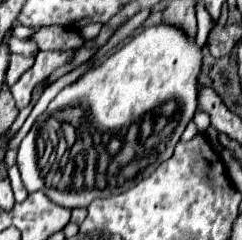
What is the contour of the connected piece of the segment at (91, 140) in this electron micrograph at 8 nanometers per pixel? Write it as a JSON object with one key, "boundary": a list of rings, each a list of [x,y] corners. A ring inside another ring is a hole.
{"boundary":[[[160,23],[152,27],[144,27],[134,33],[126,45],[108,55],[100,65],[90,69],[80,81],[64,87],[48,105],[48,109],[36,119],[30,133],[20,143],[18,151],[18,167],[22,173],[22,181],[28,193],[42,191],[50,201],[74,209],[88,207],[90,201],[98,197],[110,197],[128,191],[138,185],[144,177],[148,177],[160,163],[172,157],[180,135],[186,125],[192,121],[198,109],[198,75],[202,71],[202,53],[194,37],[188,37],[180,27]],[[72,107],[78,107],[80,121],[62,123],[56,115],[68,115]]]}

